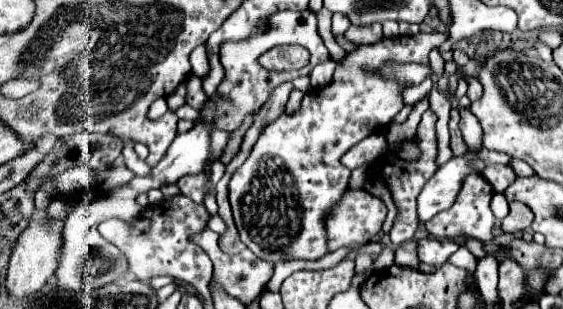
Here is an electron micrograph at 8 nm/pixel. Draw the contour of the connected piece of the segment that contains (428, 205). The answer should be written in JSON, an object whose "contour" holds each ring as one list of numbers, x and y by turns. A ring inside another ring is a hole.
{"contour":[[472,153,466,157,452,157,444,167,438,169,438,173,434,173,434,177,430,177,416,199,420,223,430,221,436,213,448,209,454,203,462,179,472,173,472,169,468,167,470,159,474,159]]}

